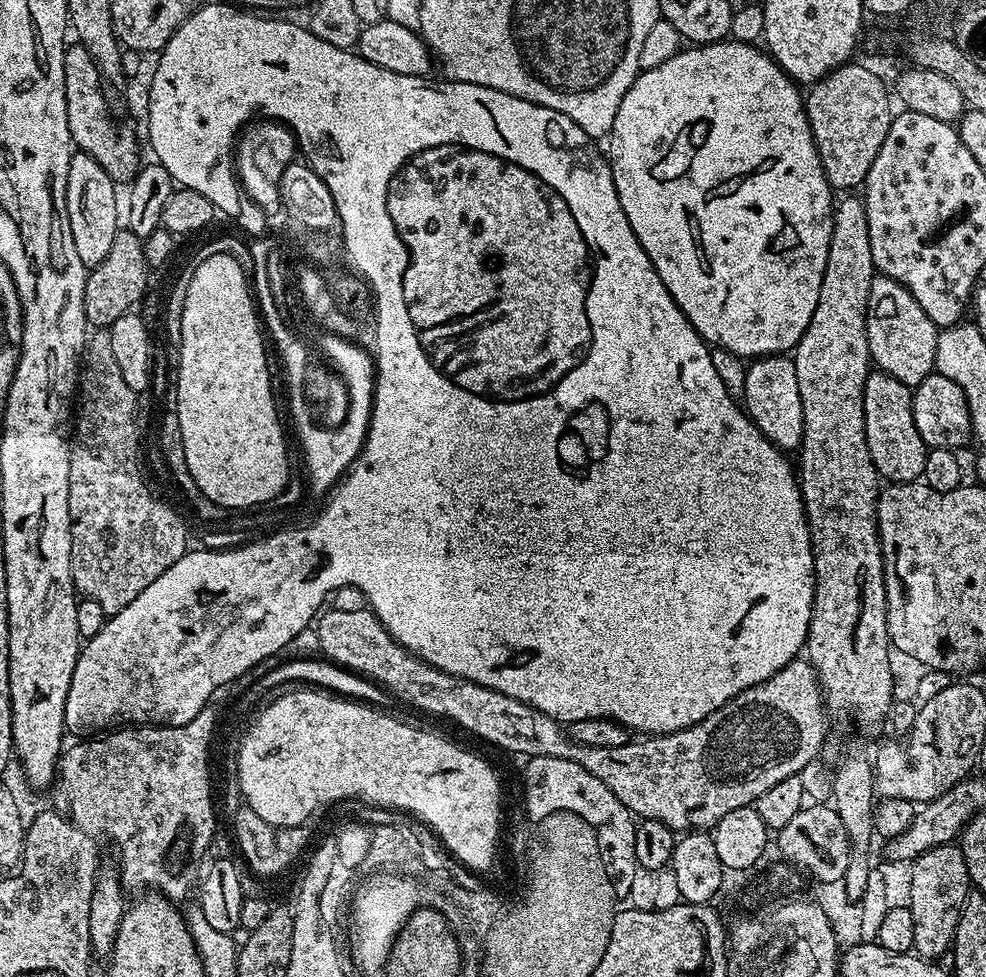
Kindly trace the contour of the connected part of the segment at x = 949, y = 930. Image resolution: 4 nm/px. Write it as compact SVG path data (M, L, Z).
M955 843L940 844L937 848L927 848L917 860L911 861L912 877L908 880L908 900L906 907L914 914L914 952L926 960L939 961L940 955L947 953L952 946L952 939L958 926L958 918L962 914L962 906L970 891L970 881L966 862L959 847Z

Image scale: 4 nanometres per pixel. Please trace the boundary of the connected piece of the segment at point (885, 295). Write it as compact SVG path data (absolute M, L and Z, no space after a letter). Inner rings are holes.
M873 275L866 318L868 354L879 371L898 378L906 387L915 390L935 369L935 346L938 329L926 310L918 306L914 294L888 276Z

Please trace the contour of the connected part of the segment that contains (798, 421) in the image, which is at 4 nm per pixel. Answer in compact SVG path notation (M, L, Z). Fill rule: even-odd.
M777 354L753 359L746 367L746 390L742 407L758 430L781 450L799 449L804 443L804 411L802 394L798 394L796 362L791 355Z

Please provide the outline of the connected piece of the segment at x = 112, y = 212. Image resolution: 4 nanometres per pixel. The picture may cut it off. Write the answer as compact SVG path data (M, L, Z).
M76 150L73 151L70 158L70 174L66 182L66 210L70 218L70 234L74 234L74 250L78 250L78 258L82 258L85 269L91 270L97 268L104 258L110 254L110 246L114 246L114 238L117 232L122 228L122 204L116 201L116 188L118 188L117 181L110 178L110 174L106 174L106 170L102 170L102 166L98 166L98 162L94 162L94 158L90 158L90 154Z

